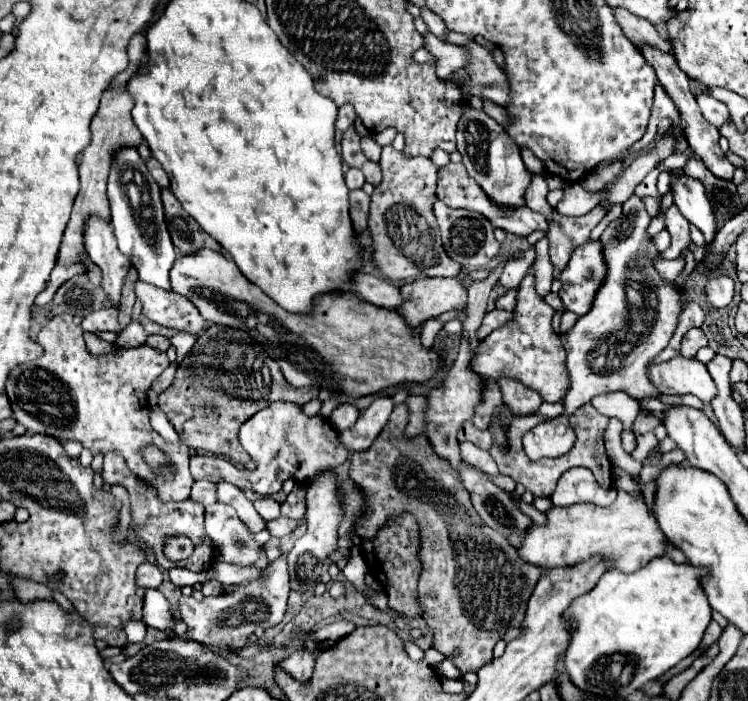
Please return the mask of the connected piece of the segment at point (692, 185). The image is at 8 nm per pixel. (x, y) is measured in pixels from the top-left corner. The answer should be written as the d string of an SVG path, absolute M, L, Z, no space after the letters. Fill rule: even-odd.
M684 174L672 180L672 194L682 216L704 234L706 244L712 244L716 236L716 218L702 182Z

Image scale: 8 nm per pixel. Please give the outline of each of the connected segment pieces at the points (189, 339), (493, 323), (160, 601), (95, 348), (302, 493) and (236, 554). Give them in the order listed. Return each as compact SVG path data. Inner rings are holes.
M179 332L170 338L170 343L176 350L177 364L180 364L183 359L190 353L190 350L192 350L196 340L197 337L195 335L184 332Z
M492 310L492 312L488 312L486 320L482 322L482 328L478 330L478 336L482 336L482 340L484 340L490 332L506 326L512 318L514 318L514 312L508 312L508 310Z
M148 590L146 592L144 606L142 606L142 622L146 626L172 632L174 616L172 616L168 600L158 590Z
M84 332L84 342L86 342L90 354L106 354L106 352L112 352L116 348L114 344L106 344L96 334L90 334L90 332Z
M296 484L294 490L288 494L286 502L282 504L282 516L288 518L302 518L306 514L306 486Z
M226 504L206 506L206 534L212 540L214 556L234 566L254 566L260 558L262 544L240 522L236 510Z

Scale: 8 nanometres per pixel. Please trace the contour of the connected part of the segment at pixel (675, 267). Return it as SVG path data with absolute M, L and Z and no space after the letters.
M683 255L675 260L662 260L662 258L654 260L654 268L658 270L658 274L660 274L660 278L662 278L664 282L674 282L676 276L682 272L685 264L686 262Z

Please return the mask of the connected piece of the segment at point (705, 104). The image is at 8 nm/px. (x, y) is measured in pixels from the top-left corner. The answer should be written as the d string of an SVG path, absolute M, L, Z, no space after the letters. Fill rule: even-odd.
M700 94L700 96L696 98L696 102L698 102L704 118L706 118L710 124L714 124L716 128L722 128L728 120L732 122L730 110L728 110L728 106L726 106L724 102L720 102L720 100L712 98L712 96L706 96L706 94Z

